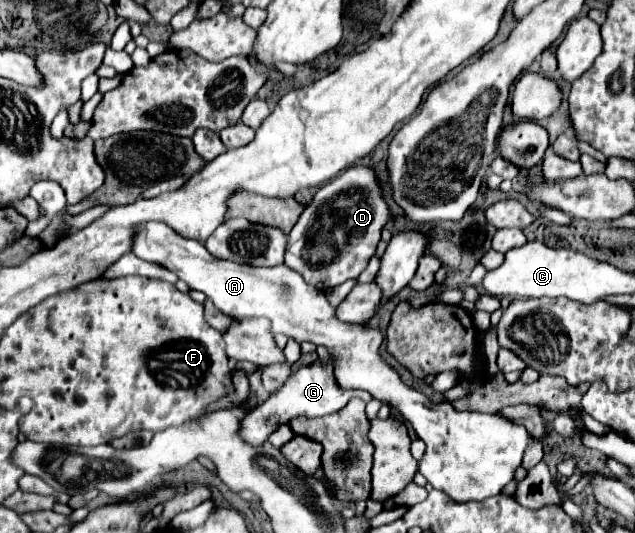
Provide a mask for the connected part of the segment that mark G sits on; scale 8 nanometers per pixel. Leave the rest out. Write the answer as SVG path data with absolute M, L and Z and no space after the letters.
M318 361L310 367L302 367L298 373L292 373L290 379L276 391L272 393L262 405L252 409L250 413L244 415L242 419L242 429L240 435L244 441L250 445L262 445L270 433L274 433L280 425L288 423L296 415L330 415L340 411L352 397L360 397L364 403L368 403L372 397L366 391L344 391L334 379L334 365L320 365Z

